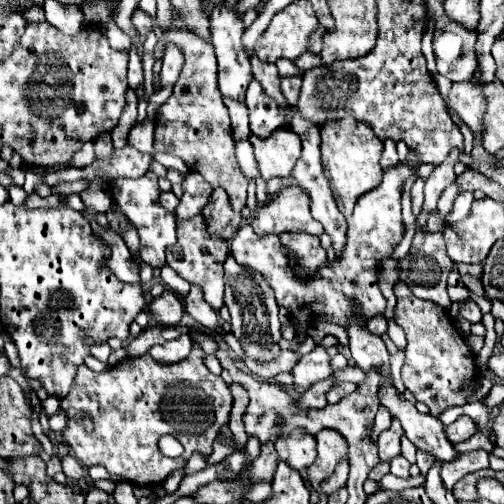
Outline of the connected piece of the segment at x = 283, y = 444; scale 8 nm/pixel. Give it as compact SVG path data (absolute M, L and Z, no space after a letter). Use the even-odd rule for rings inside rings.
M296 431L296 435L278 439L274 447L278 457L296 471L308 469L316 459L316 439L312 435L304 435L304 431Z

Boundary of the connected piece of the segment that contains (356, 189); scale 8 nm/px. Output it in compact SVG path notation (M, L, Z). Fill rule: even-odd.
M344 117L340 121L324 123L322 131L322 163L328 173L330 189L338 209L348 217L358 201L360 195L368 193L376 183L380 183L380 155L382 155L382 141L372 133L372 129L354 117Z

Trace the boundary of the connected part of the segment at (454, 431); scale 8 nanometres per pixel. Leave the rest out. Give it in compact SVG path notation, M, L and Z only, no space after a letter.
M466 415L458 417L452 425L446 427L446 435L448 435L448 439L452 439L452 443L466 441L466 439L470 439L476 431L478 431L476 423L474 423L470 417L466 417Z

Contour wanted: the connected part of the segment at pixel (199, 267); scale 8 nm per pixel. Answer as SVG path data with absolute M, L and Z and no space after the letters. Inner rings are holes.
M196 215L184 223L178 223L178 241L166 249L166 265L170 265L182 279L196 283L204 291L204 299L220 309L224 305L224 271L222 265L228 257L228 245L222 239L210 237L204 231L202 215Z

